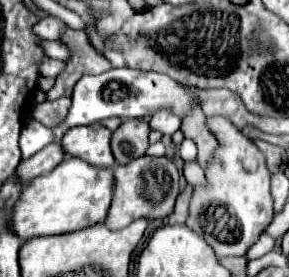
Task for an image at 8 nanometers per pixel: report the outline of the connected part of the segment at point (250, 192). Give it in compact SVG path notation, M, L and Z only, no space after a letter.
M213 117L207 119L207 125L219 141L219 147L205 169L207 185L199 185L191 193L185 225L203 235L203 239L215 249L217 257L245 255L273 219L273 199L269 189L271 173L265 165L265 155L249 137L231 125L229 119Z

